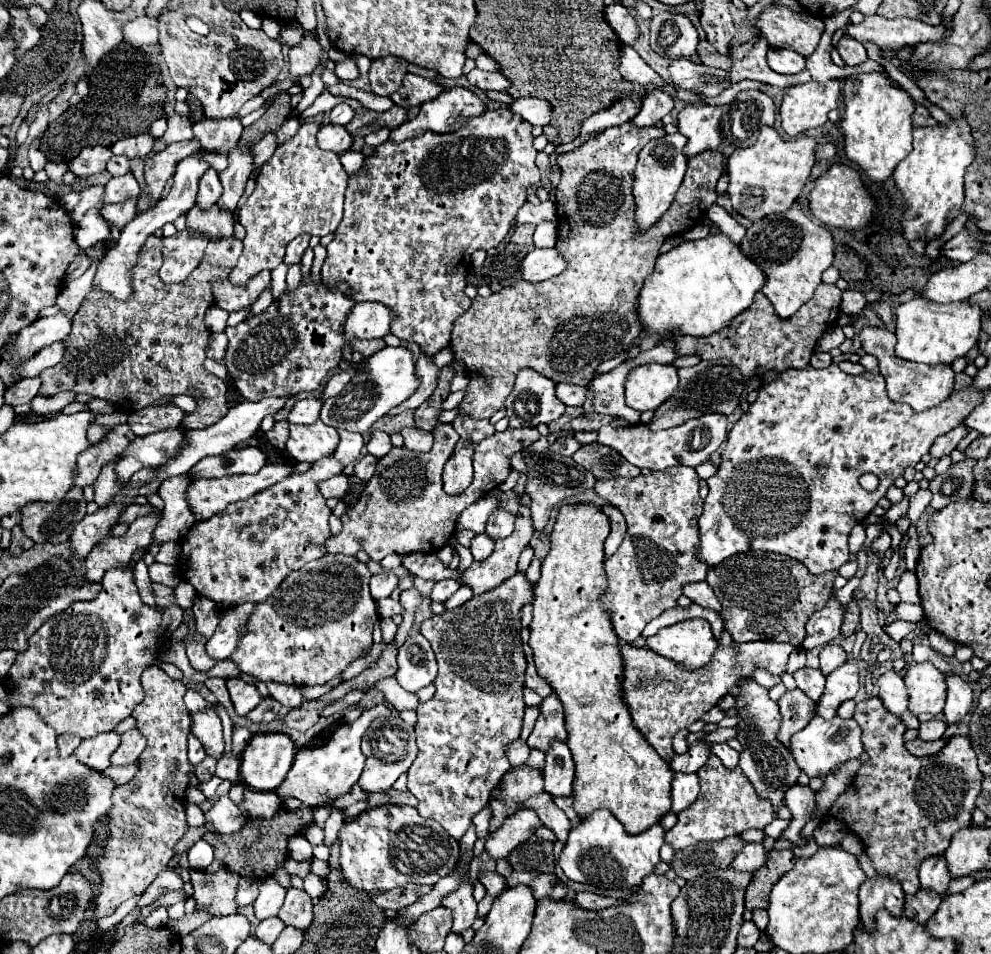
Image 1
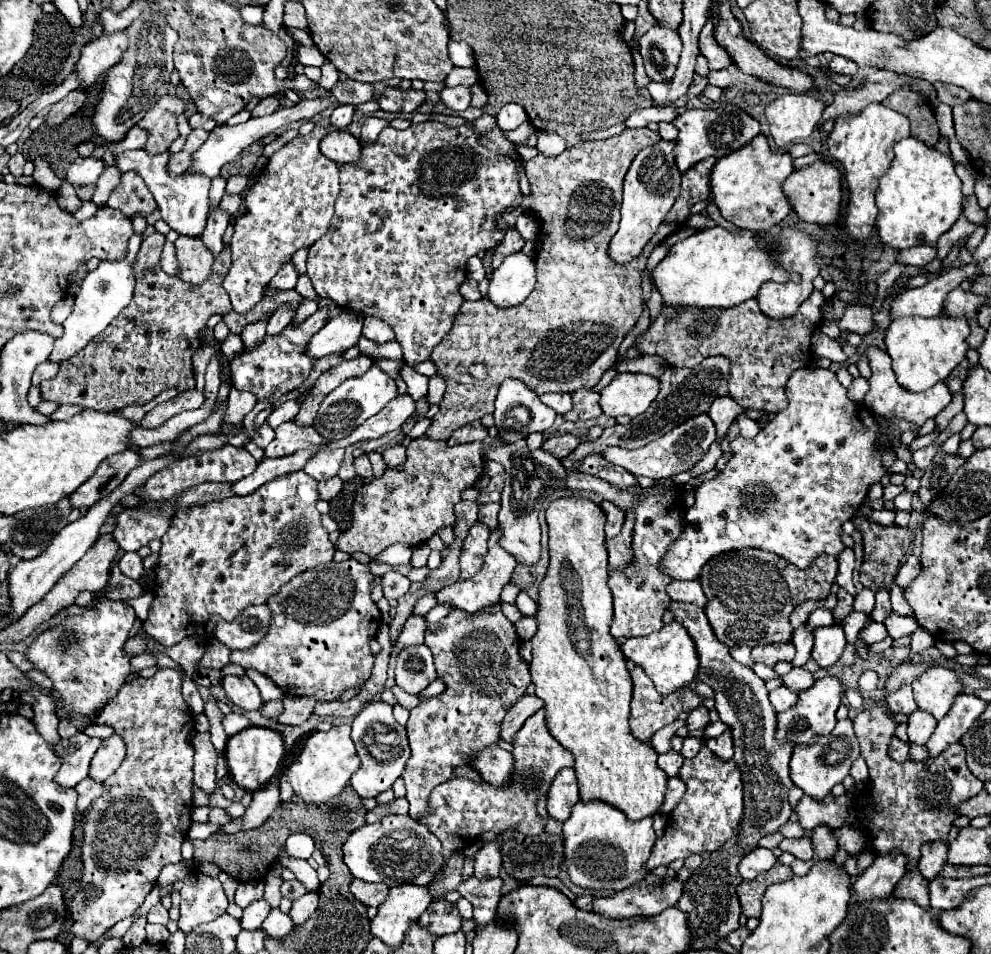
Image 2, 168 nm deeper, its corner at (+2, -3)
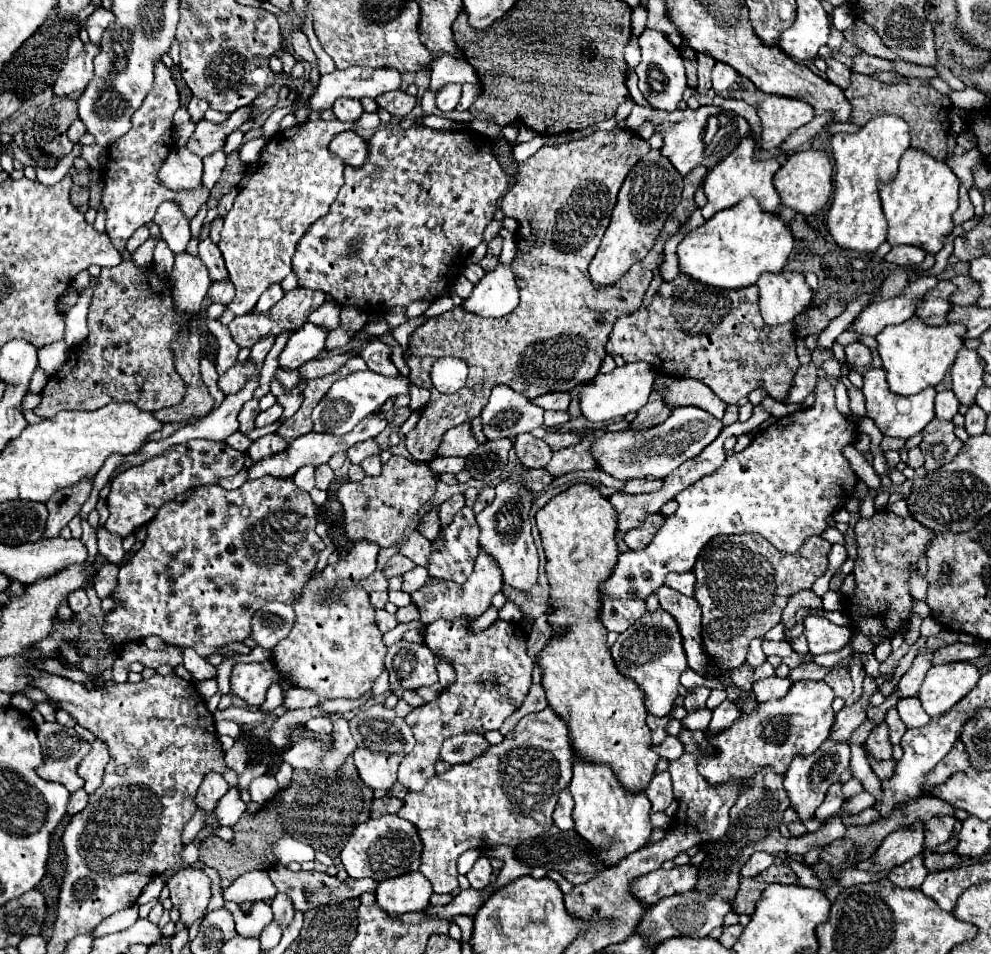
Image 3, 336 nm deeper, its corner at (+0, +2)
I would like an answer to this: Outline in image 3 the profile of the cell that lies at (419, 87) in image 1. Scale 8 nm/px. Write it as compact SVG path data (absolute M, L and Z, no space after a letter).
M399 89L397 91L389 91L385 95L379 95L375 101L377 101L379 109L385 109L395 117L407 117L413 111L413 107L417 105L415 97L407 95L405 91L399 91Z

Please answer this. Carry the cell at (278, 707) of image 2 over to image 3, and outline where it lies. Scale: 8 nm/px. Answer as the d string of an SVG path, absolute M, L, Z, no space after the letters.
M291 687L291 689L285 693L285 699L283 699L283 709L317 707L317 705L321 705L321 703L325 703L325 701L327 701L325 697L319 697L319 695L315 695L313 691L309 691L309 689Z

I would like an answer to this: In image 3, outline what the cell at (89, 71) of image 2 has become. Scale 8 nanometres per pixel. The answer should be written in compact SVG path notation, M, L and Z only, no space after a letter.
M87 43L81 55L65 61L53 85L53 97L73 97L77 95L77 91L83 91L93 79L93 57L97 53L99 45Z

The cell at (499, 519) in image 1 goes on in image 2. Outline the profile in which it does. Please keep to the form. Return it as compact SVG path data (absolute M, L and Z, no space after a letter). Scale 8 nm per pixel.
M483 504L479 506L479 522L485 524L489 530L495 530L495 524L497 524L497 514L499 514L499 504Z

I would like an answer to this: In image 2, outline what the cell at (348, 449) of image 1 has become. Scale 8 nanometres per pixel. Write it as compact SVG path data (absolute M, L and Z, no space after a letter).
M325 444L303 468L309 476L313 476L315 480L329 480L333 476L339 474L341 464L345 458L345 448L331 448L329 444Z

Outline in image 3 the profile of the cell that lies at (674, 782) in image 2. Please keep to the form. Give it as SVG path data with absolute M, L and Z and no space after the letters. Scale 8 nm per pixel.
M663 771L663 773L657 773L647 789L645 789L649 801L651 801L651 811L657 813L657 811L665 811L671 801L673 801L673 785L671 785L671 775L669 771Z

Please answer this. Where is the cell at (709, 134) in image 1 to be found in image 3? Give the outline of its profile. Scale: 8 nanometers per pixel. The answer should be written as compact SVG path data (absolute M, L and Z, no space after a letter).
M707 105L699 109L685 109L685 111L673 111L673 113L661 113L655 109L649 109L649 115L645 121L653 123L655 133L663 135L663 147L661 155L671 161L671 165L685 177L691 173L695 167L703 165L707 169L713 169L721 159L725 159L737 143L747 137L749 133L749 123L735 115L735 113L719 113L717 115L717 105Z

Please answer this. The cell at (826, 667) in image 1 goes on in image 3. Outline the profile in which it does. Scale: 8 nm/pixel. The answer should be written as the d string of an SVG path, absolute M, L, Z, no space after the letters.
M807 615L803 619L803 635L807 637L807 645L811 655L839 651L851 639L851 631L847 627L839 627L825 617Z

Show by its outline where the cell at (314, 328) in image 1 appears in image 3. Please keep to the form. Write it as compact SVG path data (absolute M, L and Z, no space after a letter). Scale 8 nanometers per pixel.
M237 363L231 369L227 369L223 375L219 375L217 385L227 395L229 393L237 393L245 385L247 377L251 377L253 373L255 373L255 365L253 363Z

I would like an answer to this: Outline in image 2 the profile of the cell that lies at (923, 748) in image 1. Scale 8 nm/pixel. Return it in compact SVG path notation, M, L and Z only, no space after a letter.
M893 738L889 744L889 756L897 762L907 762L909 760L909 742L903 742L899 738Z

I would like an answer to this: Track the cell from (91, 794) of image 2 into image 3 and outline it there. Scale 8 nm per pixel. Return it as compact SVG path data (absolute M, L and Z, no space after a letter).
M83 789L75 791L75 793L71 795L71 799L69 799L67 815L75 815L75 813L79 813L79 811L87 805L87 799L89 799L89 795L85 795L85 791L83 791Z

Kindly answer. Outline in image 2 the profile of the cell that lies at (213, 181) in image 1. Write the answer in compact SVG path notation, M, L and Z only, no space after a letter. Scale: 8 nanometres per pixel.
M133 150L133 152L117 154L117 168L121 172L127 172L127 170L139 172L139 176L145 180L145 184L149 186L151 194L157 200L161 218L173 230L177 230L179 234L185 234L185 236L199 236L205 228L205 220L207 220L207 212L209 212L211 180L201 174L181 174L171 180L171 176L167 174L167 160L169 160L169 152L149 154L145 150Z

